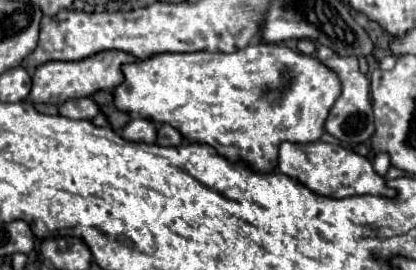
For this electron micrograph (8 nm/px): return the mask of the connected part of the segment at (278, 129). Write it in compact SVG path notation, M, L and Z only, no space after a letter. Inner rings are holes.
M249 44L247 48L243 50L237 50L233 54L213 54L213 52L191 52L191 54L177 54L177 52L163 52L163 54L153 54L145 60L137 60L137 62L131 62L131 64L123 64L121 66L123 70L123 84L119 84L115 90L113 90L113 104L117 110L121 112L127 112L127 114L133 114L133 116L141 116L145 120L151 120L151 122L159 122L159 124L171 124L175 130L179 130L179 134L189 142L189 144L209 144L211 148L215 148L215 152L223 158L227 158L229 162L243 162L247 164L253 172L261 172L261 174L267 174L267 172L275 172L277 168L277 158L279 158L279 146L283 142L293 142L293 144L309 144L309 142L315 142L321 138L323 134L323 122L331 110L331 106L335 104L335 100L339 98L341 94L341 82L337 78L335 72L331 72L329 68L325 68L317 58L311 58L311 56L305 56L297 50L291 50L287 46L281 46L281 44Z

